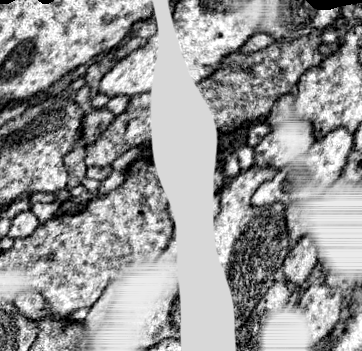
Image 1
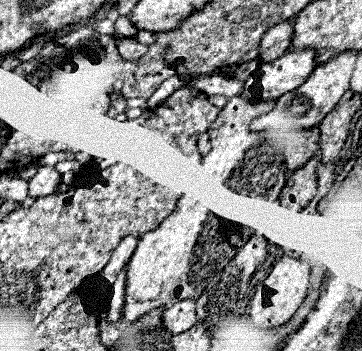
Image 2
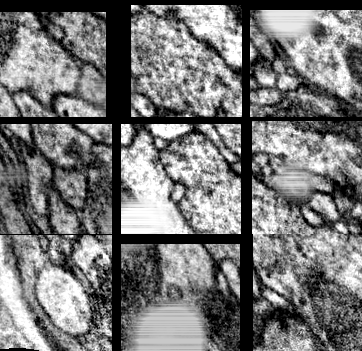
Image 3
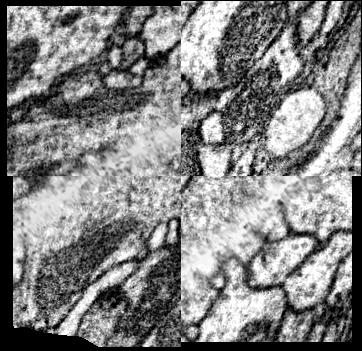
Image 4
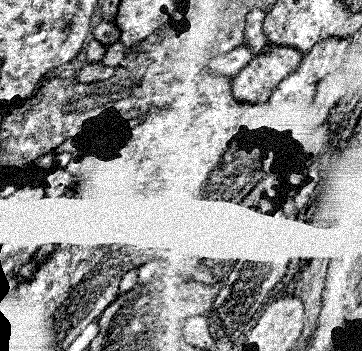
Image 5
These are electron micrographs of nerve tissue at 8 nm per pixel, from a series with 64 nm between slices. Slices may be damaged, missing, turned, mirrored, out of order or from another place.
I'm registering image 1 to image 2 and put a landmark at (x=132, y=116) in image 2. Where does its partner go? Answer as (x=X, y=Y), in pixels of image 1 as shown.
(x=92, y=188)

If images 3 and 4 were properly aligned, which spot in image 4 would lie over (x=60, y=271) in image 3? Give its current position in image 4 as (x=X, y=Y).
(x=307, y=86)

